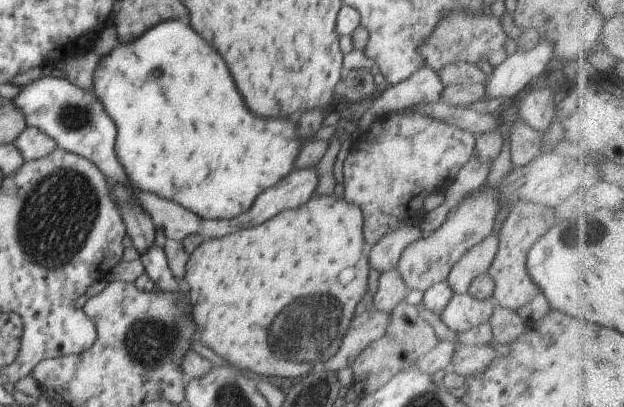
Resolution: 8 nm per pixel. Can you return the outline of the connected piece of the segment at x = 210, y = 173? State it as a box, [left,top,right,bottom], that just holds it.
[92,20,302,220]

